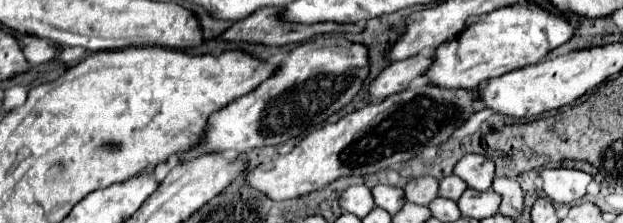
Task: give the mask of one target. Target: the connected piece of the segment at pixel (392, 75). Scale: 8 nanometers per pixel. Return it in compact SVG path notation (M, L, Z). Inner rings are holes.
M421 51L415 57L391 63L371 85L369 97L387 97L401 89L407 89L413 79L419 79L427 73L429 65L433 63L431 51Z

